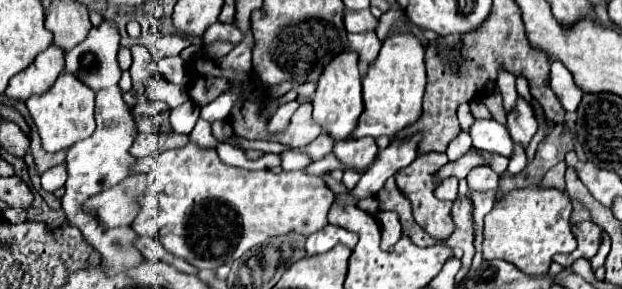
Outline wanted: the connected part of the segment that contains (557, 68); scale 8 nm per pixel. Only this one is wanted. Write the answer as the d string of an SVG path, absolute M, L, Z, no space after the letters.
M552 60L552 66L550 66L550 86L552 86L552 90L556 92L556 96L560 98L560 90L568 90L568 92L564 92L566 96L568 94L572 94L572 96L578 96L578 88L576 88L576 84L574 84L574 80L572 80L572 74L564 68L564 64L562 62L558 62L558 60Z

